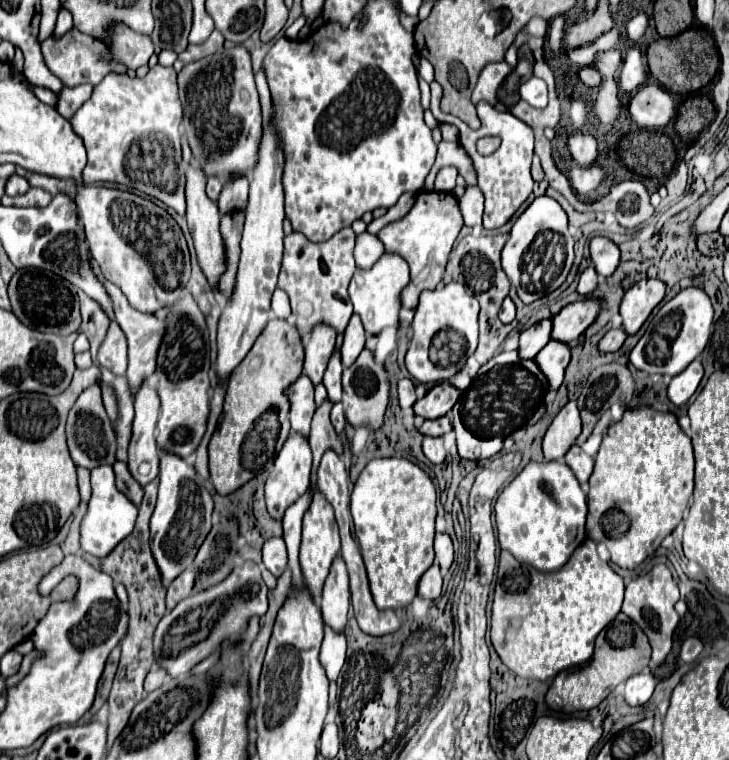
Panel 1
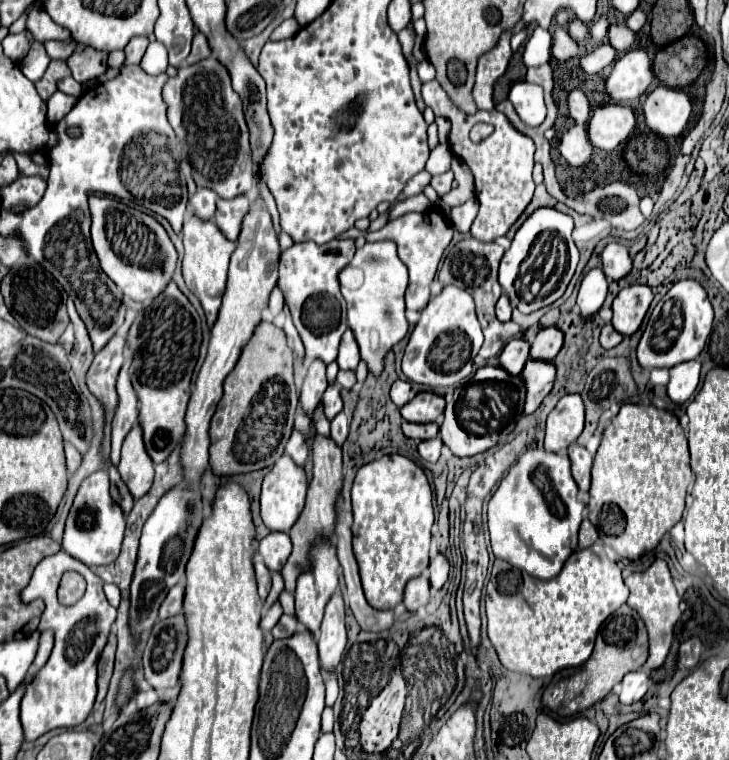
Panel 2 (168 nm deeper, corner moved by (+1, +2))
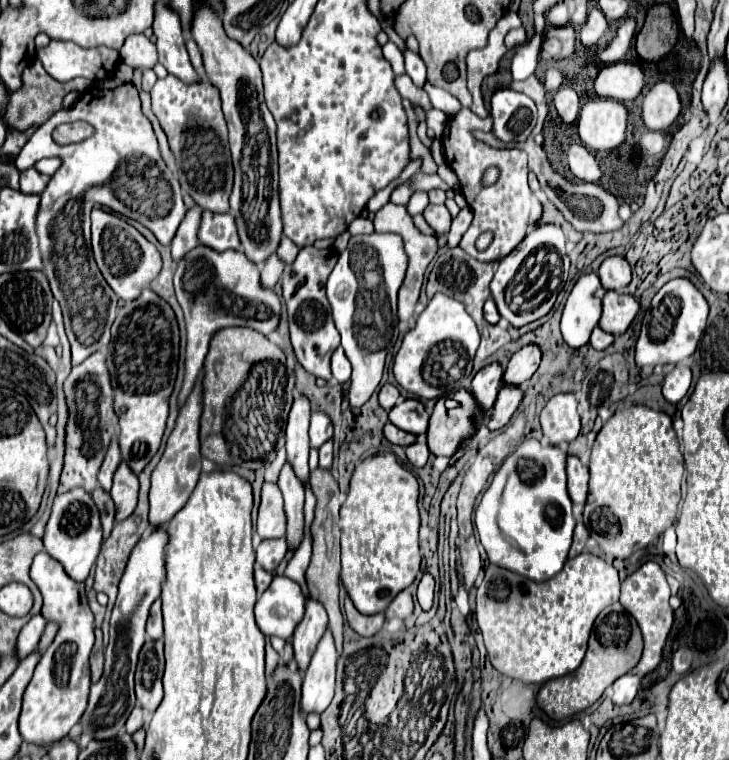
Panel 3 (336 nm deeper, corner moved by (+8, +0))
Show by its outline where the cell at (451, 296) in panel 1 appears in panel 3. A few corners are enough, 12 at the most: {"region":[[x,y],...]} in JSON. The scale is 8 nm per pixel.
{"region":[[436,293],[392,365],[422,399],[470,377],[480,333],[464,305]]}

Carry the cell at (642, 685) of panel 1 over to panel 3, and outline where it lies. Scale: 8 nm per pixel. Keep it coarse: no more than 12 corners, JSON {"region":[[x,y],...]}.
{"region":[[626,673],[612,685],[616,705],[632,703],[640,677]]}

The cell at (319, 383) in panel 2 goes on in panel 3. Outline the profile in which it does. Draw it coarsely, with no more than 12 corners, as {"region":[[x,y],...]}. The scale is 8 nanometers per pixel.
{"region":[[296,399],[286,425],[288,465],[308,483],[310,401]]}

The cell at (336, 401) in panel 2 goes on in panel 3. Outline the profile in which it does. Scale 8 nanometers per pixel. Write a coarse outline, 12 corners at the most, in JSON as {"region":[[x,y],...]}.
{"region":[[312,413],[310,447],[320,449],[332,437],[326,413]]}

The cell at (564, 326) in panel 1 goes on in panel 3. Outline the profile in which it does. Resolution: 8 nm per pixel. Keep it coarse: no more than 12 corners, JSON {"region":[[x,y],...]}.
{"region":[[526,345],[504,367],[504,385],[520,387],[538,369],[542,353]]}

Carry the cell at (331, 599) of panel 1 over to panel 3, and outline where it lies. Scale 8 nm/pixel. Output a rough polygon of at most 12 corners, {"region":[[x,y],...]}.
{"region":[[326,631],[302,681],[300,711],[322,713],[334,697],[336,647]]}

